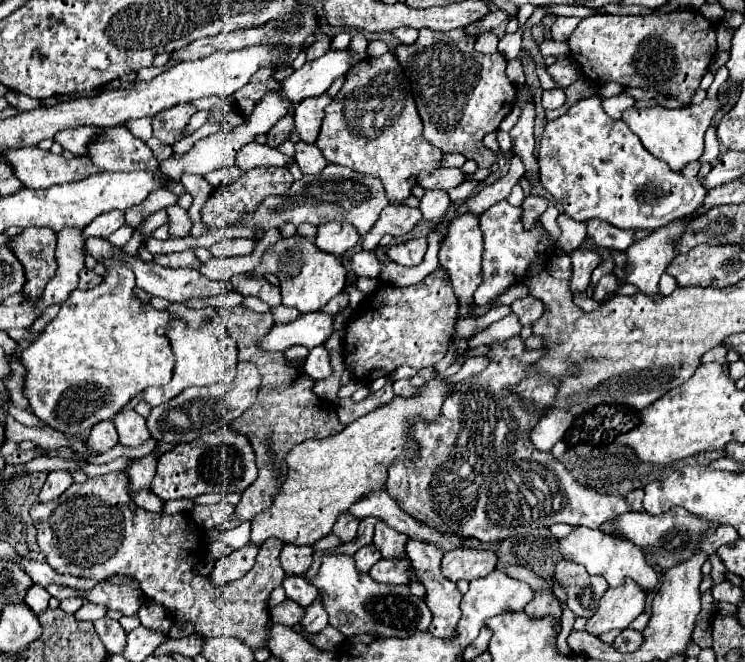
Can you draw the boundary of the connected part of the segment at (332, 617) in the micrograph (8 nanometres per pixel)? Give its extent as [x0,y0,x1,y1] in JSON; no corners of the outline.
[310,555,430,637]

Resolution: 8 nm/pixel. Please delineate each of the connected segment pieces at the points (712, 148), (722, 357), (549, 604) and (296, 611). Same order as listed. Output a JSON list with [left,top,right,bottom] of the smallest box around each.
[[698,127,720,163],[701,347,726,364],[524,589,562,619],[270,599,304,627]]

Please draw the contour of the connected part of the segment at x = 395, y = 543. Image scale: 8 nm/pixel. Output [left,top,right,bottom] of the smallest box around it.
[374,521,408,557]

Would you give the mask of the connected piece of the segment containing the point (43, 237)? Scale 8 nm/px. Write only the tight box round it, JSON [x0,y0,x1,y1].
[10,227,58,301]

